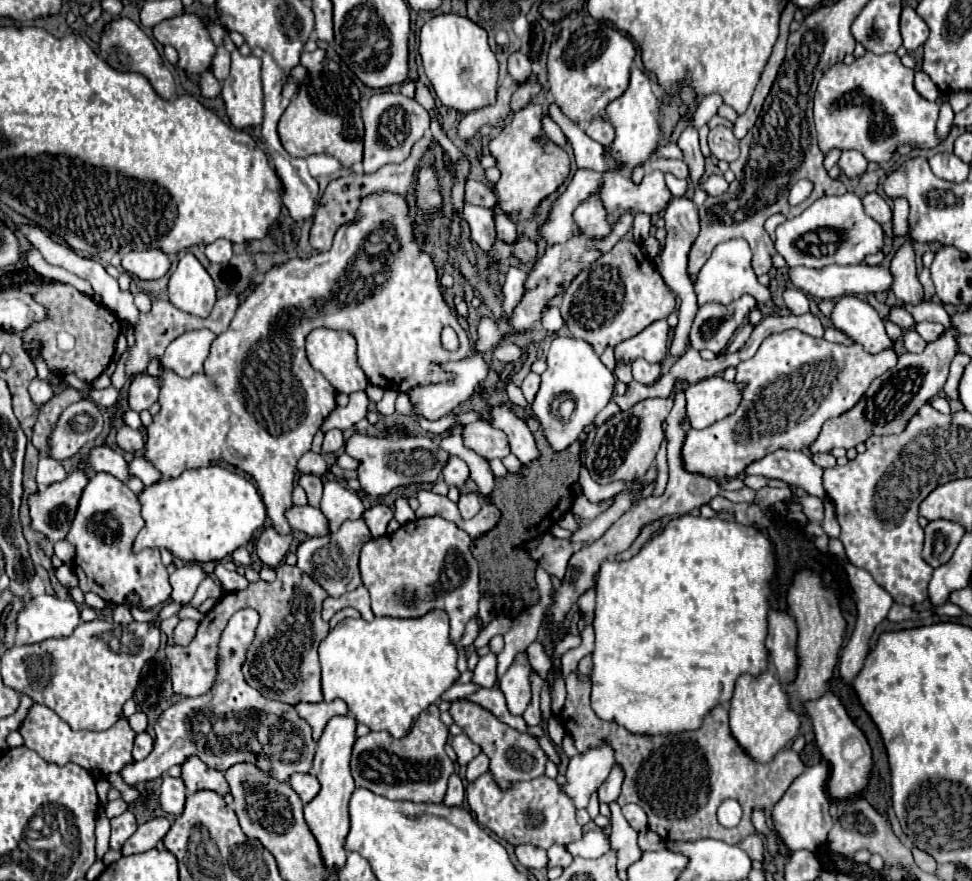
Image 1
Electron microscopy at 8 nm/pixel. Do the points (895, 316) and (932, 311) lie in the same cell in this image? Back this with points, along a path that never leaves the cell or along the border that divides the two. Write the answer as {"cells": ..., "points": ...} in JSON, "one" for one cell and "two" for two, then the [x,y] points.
{"cells":"two","points":[[900,306],[902,309],[907,310],[907,312],[911,314],[911,316],[915,319],[915,322]]}

